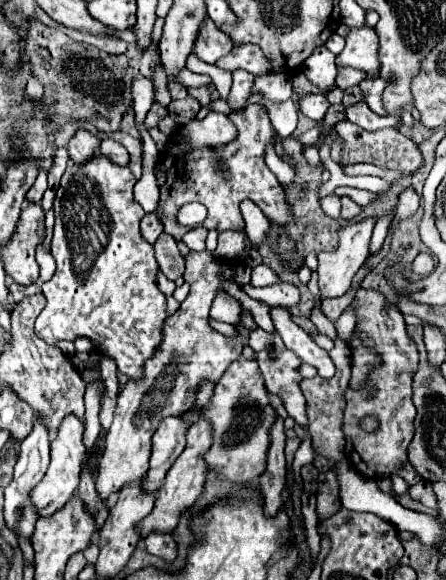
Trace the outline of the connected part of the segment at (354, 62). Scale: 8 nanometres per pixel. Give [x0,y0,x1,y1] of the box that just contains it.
[337,27,379,73]

